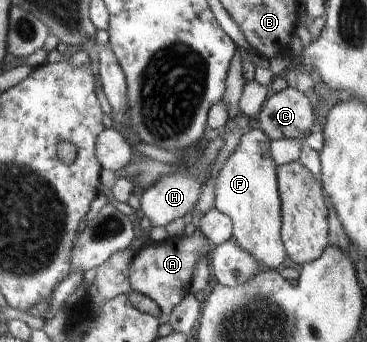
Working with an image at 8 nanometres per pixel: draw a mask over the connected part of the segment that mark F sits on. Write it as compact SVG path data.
M255 124L242 133L238 148L226 158L214 184L214 208L232 220L236 244L252 254L262 269L278 268L284 258L280 238L280 198L278 198L277 166L270 158L270 137Z

